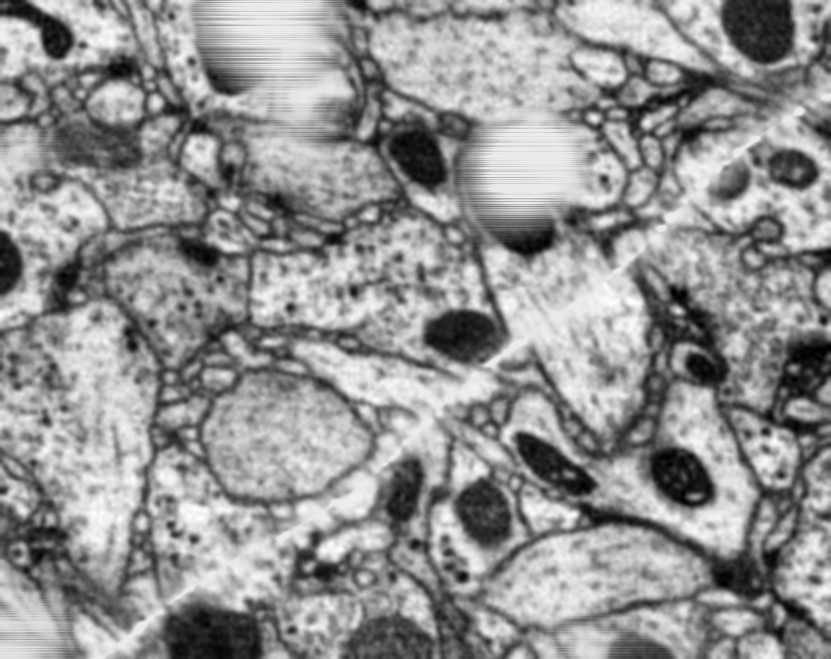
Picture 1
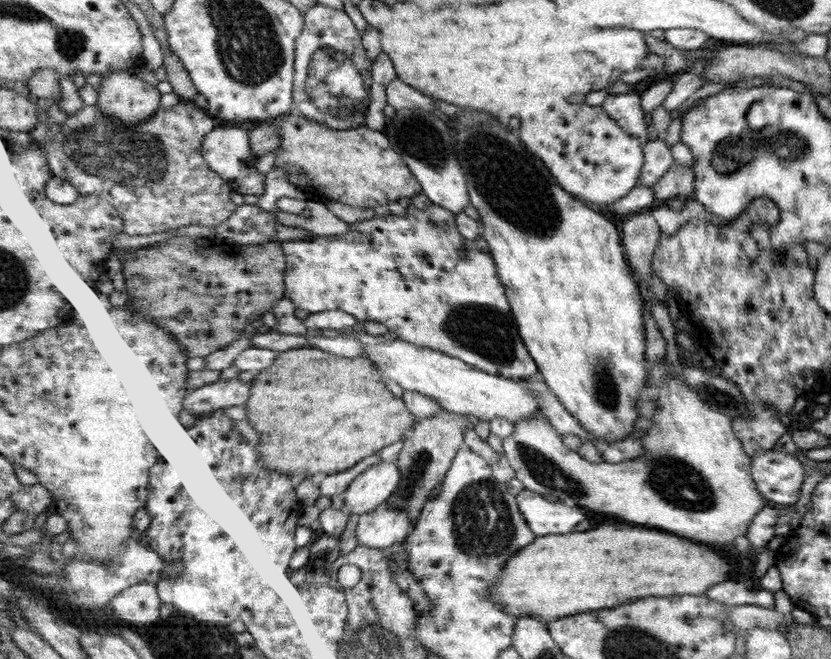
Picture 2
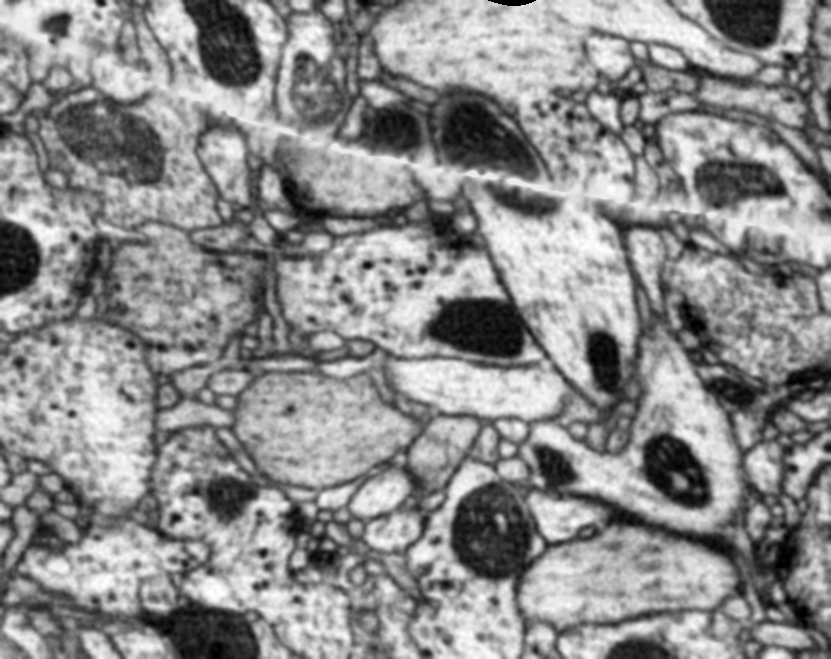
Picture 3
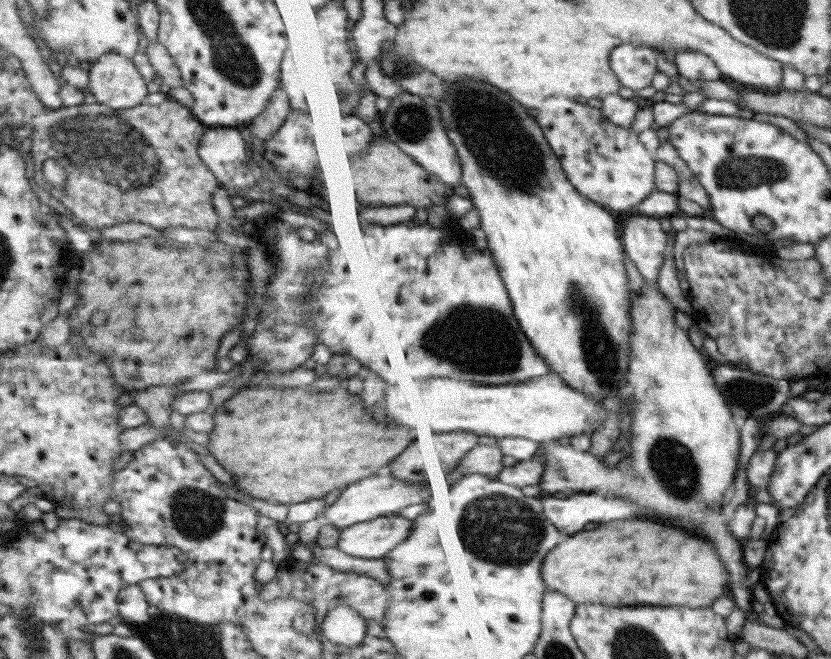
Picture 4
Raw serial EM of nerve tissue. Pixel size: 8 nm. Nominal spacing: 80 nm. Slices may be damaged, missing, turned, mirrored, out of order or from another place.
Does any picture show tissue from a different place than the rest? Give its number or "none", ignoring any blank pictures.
none

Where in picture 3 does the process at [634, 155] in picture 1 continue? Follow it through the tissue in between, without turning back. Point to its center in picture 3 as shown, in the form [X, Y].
[608, 109]

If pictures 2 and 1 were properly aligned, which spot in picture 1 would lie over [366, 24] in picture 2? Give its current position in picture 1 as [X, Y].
[355, 32]

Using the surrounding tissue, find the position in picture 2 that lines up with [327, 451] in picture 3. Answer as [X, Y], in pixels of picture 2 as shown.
[338, 431]

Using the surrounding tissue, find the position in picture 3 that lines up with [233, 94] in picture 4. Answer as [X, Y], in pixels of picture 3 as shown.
[228, 89]

